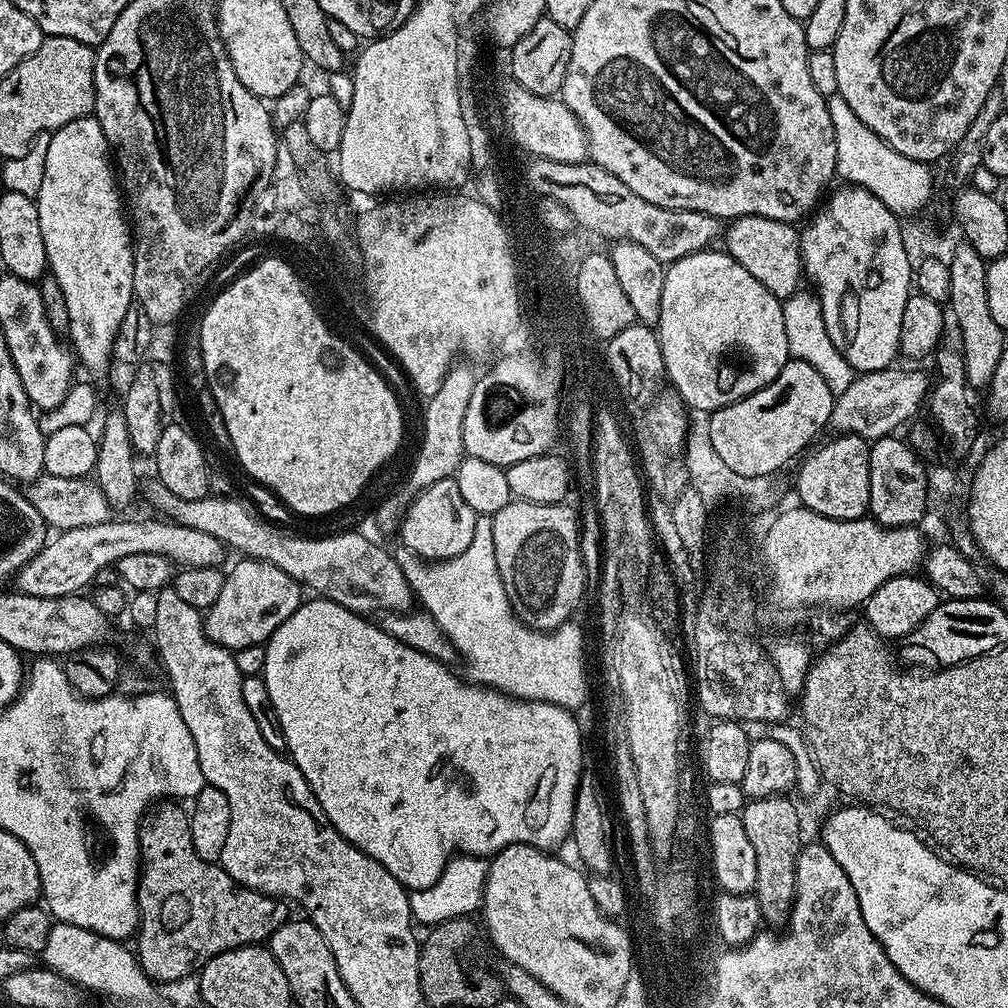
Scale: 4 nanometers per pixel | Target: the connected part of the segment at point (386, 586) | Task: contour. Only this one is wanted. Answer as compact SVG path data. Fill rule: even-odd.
M150 480L146 496L163 515L173 523L189 526L214 534L225 547L236 554L243 554L249 560L261 560L286 570L305 589L313 588L317 597L333 600L346 606L352 612L361 614L383 614L406 612L413 607L414 597L402 566L398 566L395 555L387 552L382 543L367 540L359 531L344 532L341 536L320 536L317 540L303 540L292 532L275 528L268 520L255 516L242 501L233 496L209 494L201 499L182 499L171 494L166 486L157 480Z

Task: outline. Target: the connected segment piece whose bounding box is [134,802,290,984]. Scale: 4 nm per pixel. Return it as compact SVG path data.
M164 802L161 808L157 806L149 807L144 813L144 817L140 820L140 883L136 886L136 901L140 907L140 926L134 937L134 951L136 959L140 961L140 969L148 975L149 981L157 982L161 980L164 984L172 984L175 980L183 978L187 972L195 973L197 969L204 965L207 960L214 958L218 954L222 954L231 948L241 948L247 944L263 945L274 934L274 930L278 930L278 926L282 926L284 921L289 919L289 905L285 901L275 896L265 896L262 892L255 892L246 886L242 886L238 882L234 882L234 878L230 878L230 874L226 874L226 870L220 867L219 863L211 860L203 860L198 858L198 854L194 850L194 842L190 838L190 816L187 811L184 812L180 808L175 808L175 803Z

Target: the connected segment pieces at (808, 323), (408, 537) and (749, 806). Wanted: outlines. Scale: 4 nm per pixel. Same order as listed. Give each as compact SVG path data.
M801 290L783 301L783 306L782 322L786 325L789 357L806 362L806 366L814 366L814 370L818 370L818 374L822 374L826 386L830 386L833 397L840 396L842 390L849 389L858 373L844 357L841 345L834 339L834 333L826 330L826 318L823 317L822 302L819 296L815 291Z
M449 478L434 482L434 486L411 497L398 525L398 536L404 539L401 540L403 547L411 550L415 556L421 556L423 560L449 560L462 554L462 550L470 546L470 538L474 538L477 515L466 503L466 498L462 498L462 493L458 491L458 482Z
M787 795L767 796L761 800L748 800L744 811L739 813L742 826L746 826L746 838L750 838L750 846L754 846L754 860L758 862L758 878L754 895L760 907L760 919L768 926L784 926L792 913L792 904L796 901L796 859L802 847L798 815L795 803L788 801Z

